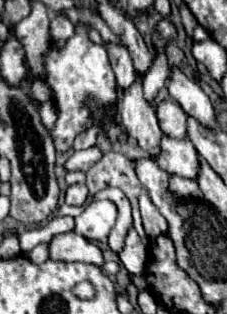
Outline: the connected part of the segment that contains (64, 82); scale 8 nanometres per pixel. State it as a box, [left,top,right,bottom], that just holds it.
[47,25,115,151]

